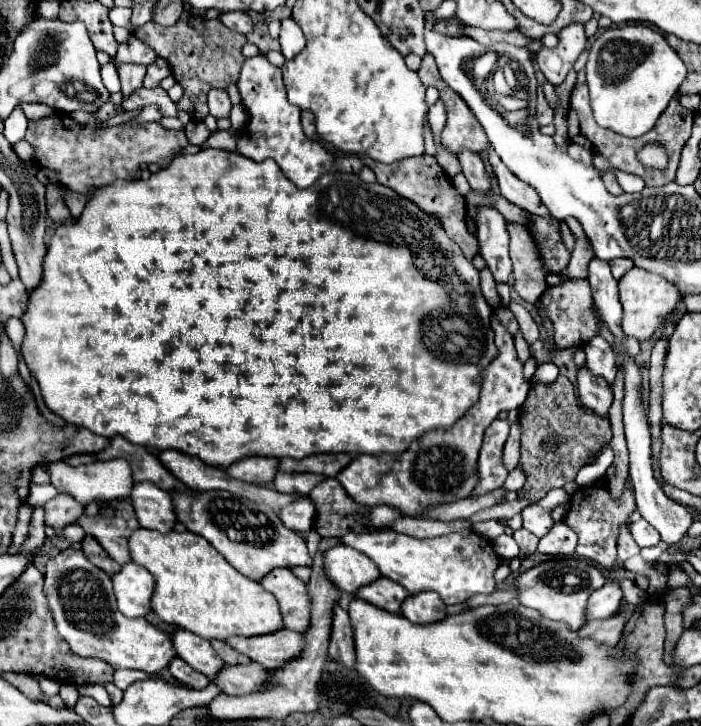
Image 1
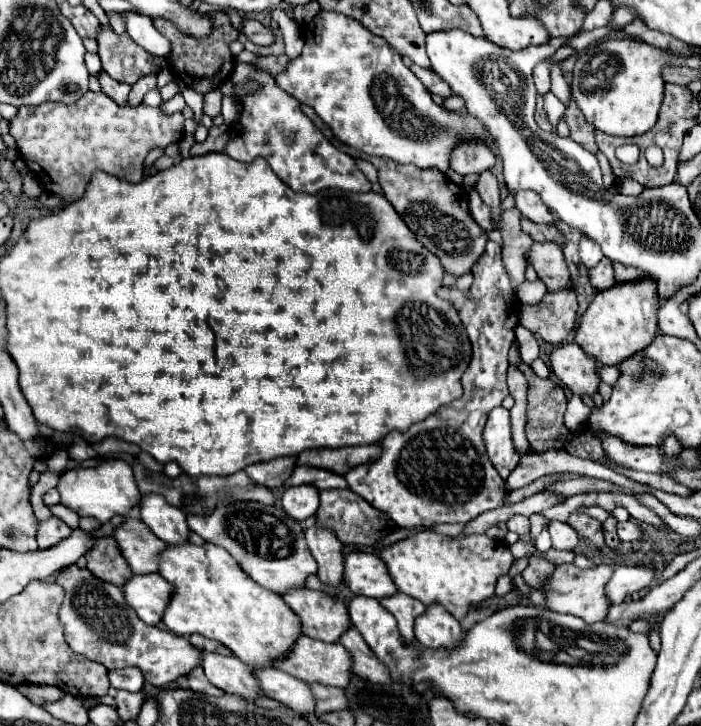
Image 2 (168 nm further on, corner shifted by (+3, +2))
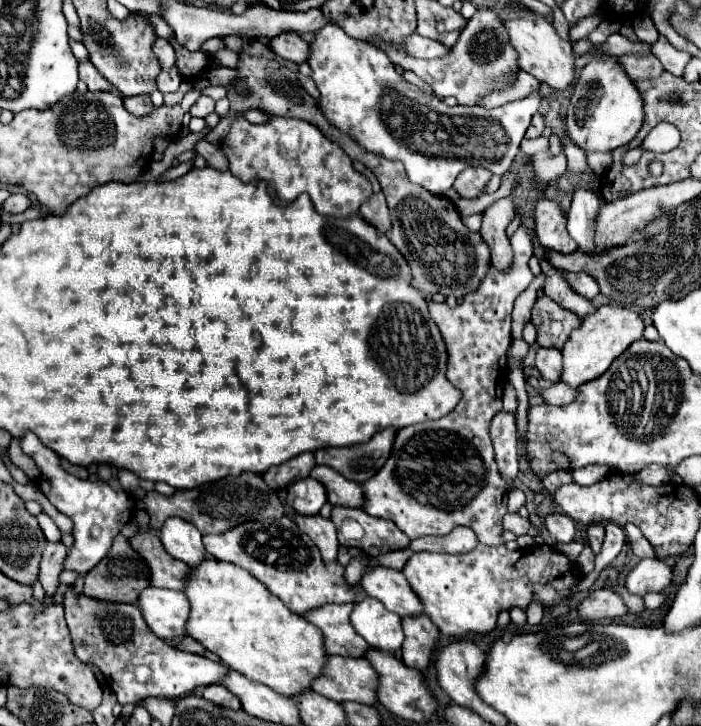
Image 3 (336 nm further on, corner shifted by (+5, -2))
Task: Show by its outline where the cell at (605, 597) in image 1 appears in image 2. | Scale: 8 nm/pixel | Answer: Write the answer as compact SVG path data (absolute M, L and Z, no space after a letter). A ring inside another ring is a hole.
M617 567L611 581L605 587L609 605L623 603L627 595L633 595L653 583L653 571L641 567Z

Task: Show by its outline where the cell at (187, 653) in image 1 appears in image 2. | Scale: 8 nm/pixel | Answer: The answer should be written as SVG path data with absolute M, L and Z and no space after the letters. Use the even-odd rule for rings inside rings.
M199 649L201 653L201 667L207 679L225 693L233 695L253 695L259 697L259 685L253 681L251 669L241 663L237 657L225 657L219 653L209 653Z

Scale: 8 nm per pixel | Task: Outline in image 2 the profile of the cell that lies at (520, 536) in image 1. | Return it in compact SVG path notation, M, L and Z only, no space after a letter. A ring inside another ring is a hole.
M515 515L513 519L509 519L507 527L509 527L509 531L517 533L521 539L529 537L529 519L523 517L523 515Z

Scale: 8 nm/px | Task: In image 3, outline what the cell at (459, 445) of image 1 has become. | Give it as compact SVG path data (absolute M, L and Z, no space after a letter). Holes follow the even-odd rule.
M521 225L510 237L513 248L513 265L507 273L489 267L479 291L465 295L463 303L450 307L446 302L429 303L429 315L441 331L447 347L447 379L462 392L461 405L439 421L419 423L399 429L391 457L385 467L363 483L365 491L365 511L379 519L393 521L409 539L425 535L447 535L455 527L463 525L475 531L479 543L489 547L503 545L503 525L501 519L507 513L507 483L501 479L493 455L493 443L489 437L489 425L495 413L501 411L501 395L507 383L507 349L511 345L511 311L519 293L531 283L533 273L529 271L529 259L534 255L533 237Z

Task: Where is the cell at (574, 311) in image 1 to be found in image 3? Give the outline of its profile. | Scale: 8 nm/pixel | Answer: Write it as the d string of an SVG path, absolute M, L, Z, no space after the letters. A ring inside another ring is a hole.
M545 295L537 299L531 321L537 327L537 343L541 347L555 349L561 349L571 331L581 325L581 319L577 315L571 315L571 311L563 311L563 307L559 307Z

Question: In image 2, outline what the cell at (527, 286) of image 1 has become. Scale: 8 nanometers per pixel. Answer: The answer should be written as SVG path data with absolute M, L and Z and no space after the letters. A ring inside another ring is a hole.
M533 243L527 251L527 263L533 265L537 275L547 283L549 291L571 287L571 273L557 243Z

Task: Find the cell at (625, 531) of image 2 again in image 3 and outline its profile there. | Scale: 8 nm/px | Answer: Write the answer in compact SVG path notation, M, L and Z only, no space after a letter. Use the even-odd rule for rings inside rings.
M605 523L605 539L603 539L603 547L601 553L595 559L595 569L605 569L623 549L625 545L625 529L621 525L615 523Z

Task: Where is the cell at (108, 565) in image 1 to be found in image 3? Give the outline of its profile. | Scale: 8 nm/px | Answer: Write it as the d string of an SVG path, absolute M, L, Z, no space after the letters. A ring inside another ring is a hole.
M117 535L113 539L113 547L109 551L109 555L97 565L93 567L87 575L85 575L85 587L83 593L85 597L91 599L99 599L99 601L109 601L109 603L131 603L135 605L139 599L139 591L147 589L151 585L149 581L149 567L145 563L145 559L133 551L131 543L127 537Z

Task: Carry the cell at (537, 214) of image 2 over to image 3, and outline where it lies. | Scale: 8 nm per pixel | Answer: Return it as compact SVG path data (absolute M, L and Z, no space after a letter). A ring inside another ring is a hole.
M541 199L535 207L535 225L537 237L543 247L557 253L573 253L577 249L577 243L567 233L567 217L559 203L551 199Z

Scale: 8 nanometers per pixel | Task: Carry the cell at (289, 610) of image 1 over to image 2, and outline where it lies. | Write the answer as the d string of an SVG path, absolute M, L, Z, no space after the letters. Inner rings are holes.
M295 587L285 591L281 599L301 619L303 633L313 639L321 639L327 643L339 641L341 631L351 625L347 607L335 595L313 591L307 587Z

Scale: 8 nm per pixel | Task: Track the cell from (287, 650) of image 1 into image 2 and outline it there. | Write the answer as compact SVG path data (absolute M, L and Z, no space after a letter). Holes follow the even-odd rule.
M299 635L295 645L289 649L289 655L285 655L281 661L275 661L273 665L305 683L321 683L321 685L333 685L333 687L345 687L351 675L349 653L345 653L345 647L341 647L341 643L323 643L307 635Z

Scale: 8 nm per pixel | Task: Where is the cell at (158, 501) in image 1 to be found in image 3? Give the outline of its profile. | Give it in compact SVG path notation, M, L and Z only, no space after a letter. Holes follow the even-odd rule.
M167 519L163 525L161 543L167 549L167 553L189 567L197 567L207 559L207 551L203 547L203 535L199 529L183 519Z

